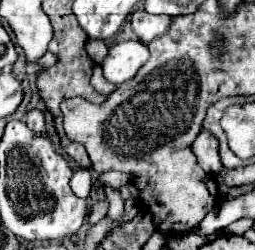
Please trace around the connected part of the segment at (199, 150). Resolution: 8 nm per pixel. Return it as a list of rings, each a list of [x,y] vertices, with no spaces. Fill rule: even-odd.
[[[202,130],[198,138],[194,140],[192,152],[206,174],[218,174],[220,168],[223,168],[218,158],[218,140],[212,134],[208,134],[206,130]]]

